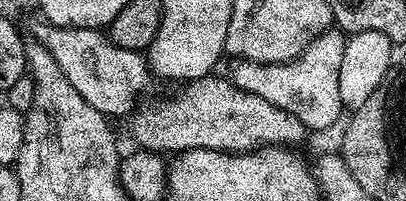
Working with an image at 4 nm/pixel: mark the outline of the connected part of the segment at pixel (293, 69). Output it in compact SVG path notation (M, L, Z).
M327 29L321 35L314 36L313 41L287 63L238 61L228 75L235 87L250 94L258 94L264 101L298 117L303 128L322 131L332 126L338 114L344 111L340 99L339 74L346 42L341 30Z

